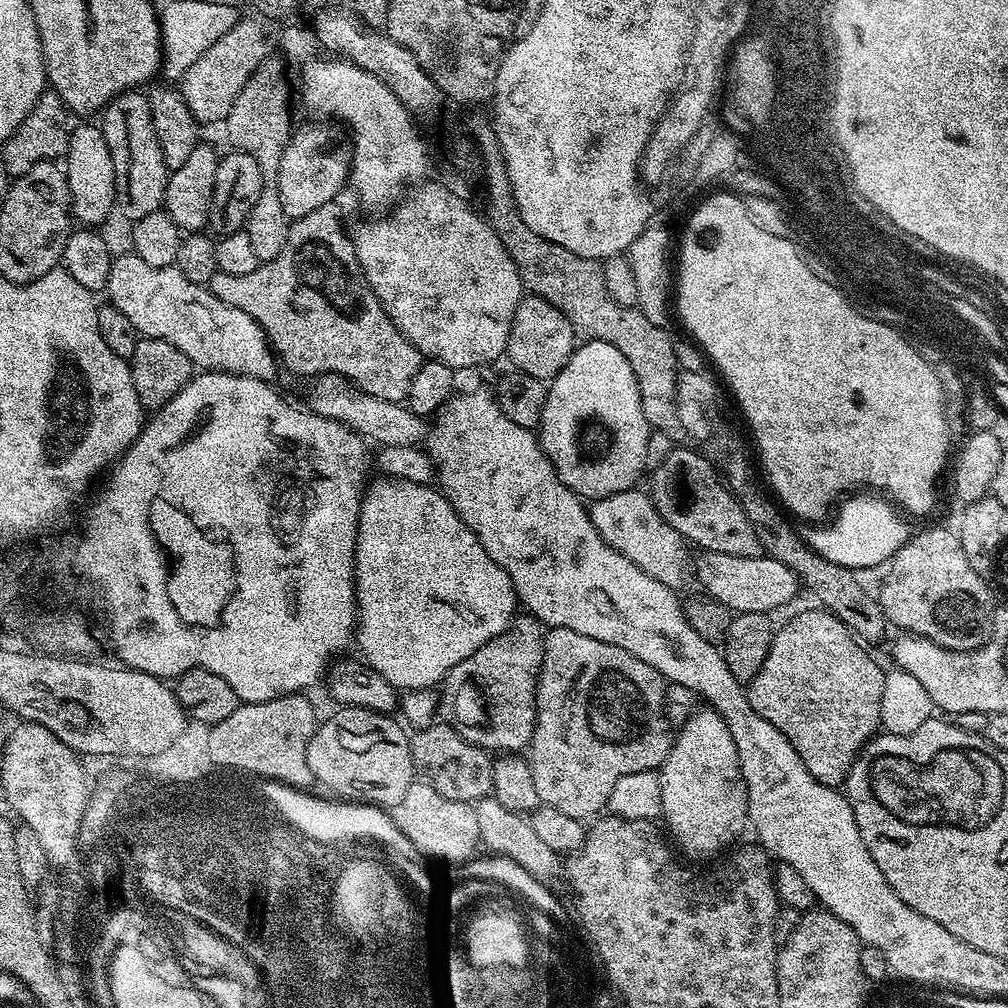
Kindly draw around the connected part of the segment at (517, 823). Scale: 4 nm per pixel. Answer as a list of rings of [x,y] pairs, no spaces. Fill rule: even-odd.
[[[485,798],[477,800],[474,804],[476,817],[478,818],[478,834],[480,835],[480,844],[488,847],[489,853],[497,856],[505,856],[536,879],[540,884],[544,884],[549,891],[559,893],[566,884],[566,868],[562,863],[561,853],[550,850],[546,842],[538,839],[538,834],[534,834],[534,826],[531,819],[525,818],[521,813],[506,810],[502,802],[494,798]]]

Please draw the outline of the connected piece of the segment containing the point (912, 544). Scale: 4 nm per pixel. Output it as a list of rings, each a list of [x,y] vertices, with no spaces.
[[[928,528],[925,532],[920,532],[913,535],[904,545],[898,549],[895,556],[890,560],[887,565],[888,573],[884,576],[884,581],[880,584],[880,592],[878,591],[878,599],[880,602],[880,608],[884,611],[884,619],[889,625],[892,624],[904,634],[911,634],[913,636],[921,636],[926,638],[930,642],[934,642],[938,646],[942,646],[946,650],[958,650],[959,652],[969,652],[975,648],[980,647],[981,640],[984,640],[986,633],[988,632],[989,615],[990,615],[990,602],[992,600],[992,593],[987,589],[986,582],[978,576],[978,573],[974,570],[974,566],[970,566],[970,558],[966,558],[966,550],[962,550],[962,542],[959,535],[955,531],[952,532],[948,528]]]

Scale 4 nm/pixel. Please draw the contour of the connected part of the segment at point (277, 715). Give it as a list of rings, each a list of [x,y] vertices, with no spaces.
[[[293,694],[257,704],[241,702],[230,718],[222,718],[222,722],[207,729],[212,756],[223,763],[240,764],[240,767],[271,773],[271,777],[284,785],[311,789],[314,780],[308,773],[306,750],[318,727],[318,719],[306,697],[304,694]]]

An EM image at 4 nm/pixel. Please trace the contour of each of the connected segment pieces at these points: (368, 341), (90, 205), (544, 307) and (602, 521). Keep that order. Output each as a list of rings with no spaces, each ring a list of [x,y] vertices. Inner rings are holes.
[[[333,202],[326,206],[318,206],[318,210],[310,210],[310,214],[291,221],[288,226],[286,246],[282,246],[282,254],[278,254],[278,258],[263,261],[251,274],[239,276],[238,274],[226,274],[218,270],[214,274],[214,278],[210,278],[210,282],[206,287],[208,291],[214,294],[214,298],[222,298],[222,302],[226,302],[226,306],[234,306],[238,310],[242,310],[242,314],[250,314],[250,318],[254,318],[254,322],[258,322],[258,326],[262,326],[262,330],[268,339],[268,345],[272,347],[277,361],[283,367],[285,364],[294,375],[309,376],[309,378],[325,374],[342,376],[349,384],[374,398],[382,398],[386,402],[399,404],[407,401],[410,382],[414,382],[414,374],[418,374],[422,357],[420,351],[401,334],[398,326],[394,326],[394,322],[390,322],[386,310],[380,305],[376,295],[373,294],[372,287],[365,282],[364,273],[360,271],[360,264],[356,261],[356,248],[352,244],[351,235],[346,231],[346,228],[344,232],[344,224],[340,221],[340,208],[338,205],[339,203]]]
[[[80,124],[68,134],[66,173],[71,196],[71,215],[81,220],[84,226],[100,226],[116,208],[116,187],[114,186],[114,162],[110,162],[110,146],[106,146],[103,127]]]
[[[528,294],[521,299],[514,314],[506,360],[512,363],[509,365],[517,372],[525,372],[530,374],[530,378],[551,382],[562,370],[562,366],[566,366],[577,344],[578,337],[570,326],[566,314],[550,306],[550,302],[546,302],[542,297]]]
[[[635,487],[595,501],[590,508],[594,530],[598,530],[598,534],[602,534],[606,546],[618,550],[618,554],[626,554],[626,558],[630,558],[630,562],[634,562],[634,566],[638,566],[646,574],[650,574],[650,578],[658,578],[658,582],[662,582],[666,586],[683,590],[688,583],[693,583],[694,580],[694,560],[693,557],[688,557],[689,545],[684,537],[678,534],[678,530],[670,527],[662,518],[662,514],[658,514],[651,495],[647,491],[640,491],[639,487]]]

